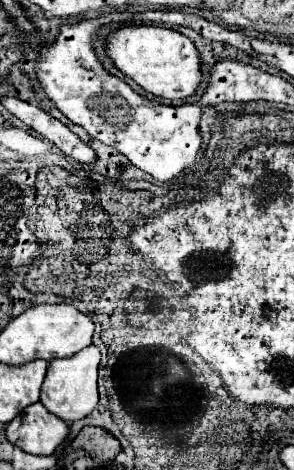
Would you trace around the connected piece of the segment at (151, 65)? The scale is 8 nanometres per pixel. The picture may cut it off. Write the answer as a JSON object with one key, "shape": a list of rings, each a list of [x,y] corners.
{"shape":[[[134,25],[108,35],[112,63],[134,79],[142,89],[164,99],[188,99],[196,95],[202,81],[202,57],[196,45],[182,33],[154,25]]]}

